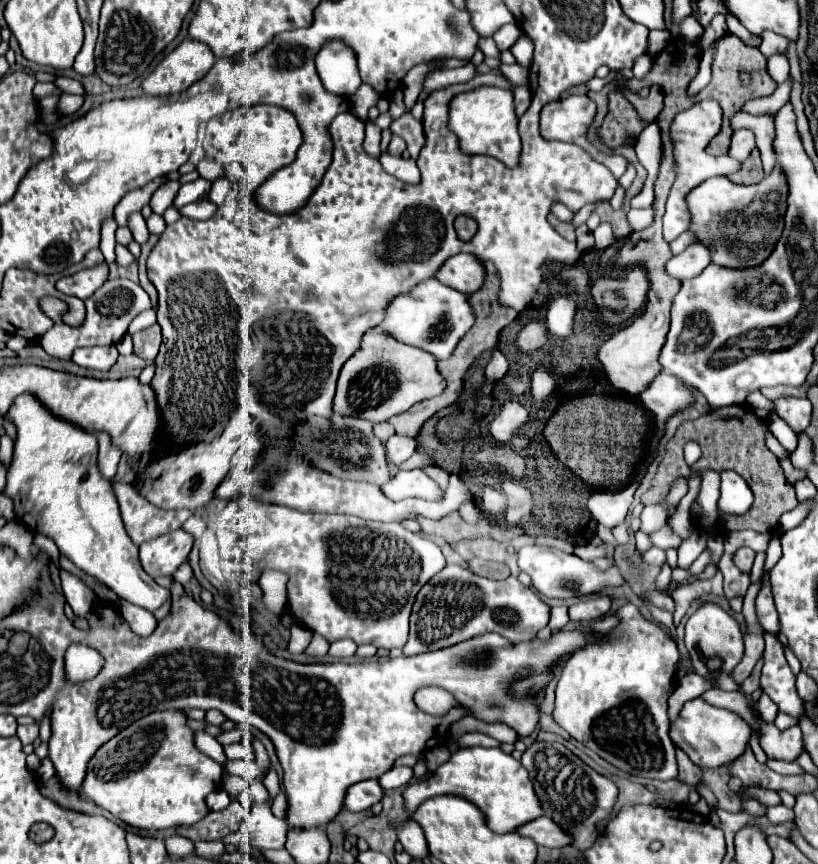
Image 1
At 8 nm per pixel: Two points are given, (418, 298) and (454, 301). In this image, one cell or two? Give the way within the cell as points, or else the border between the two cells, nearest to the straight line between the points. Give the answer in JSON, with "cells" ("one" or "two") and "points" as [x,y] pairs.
{"cells":"one","points":[[436,294]]}

